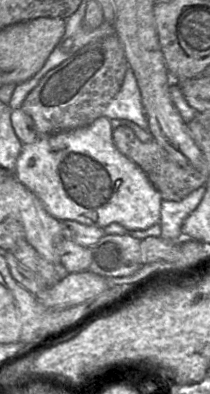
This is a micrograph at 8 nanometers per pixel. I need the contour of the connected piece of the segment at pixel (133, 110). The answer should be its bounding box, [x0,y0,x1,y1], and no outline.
[102,67,149,130]

